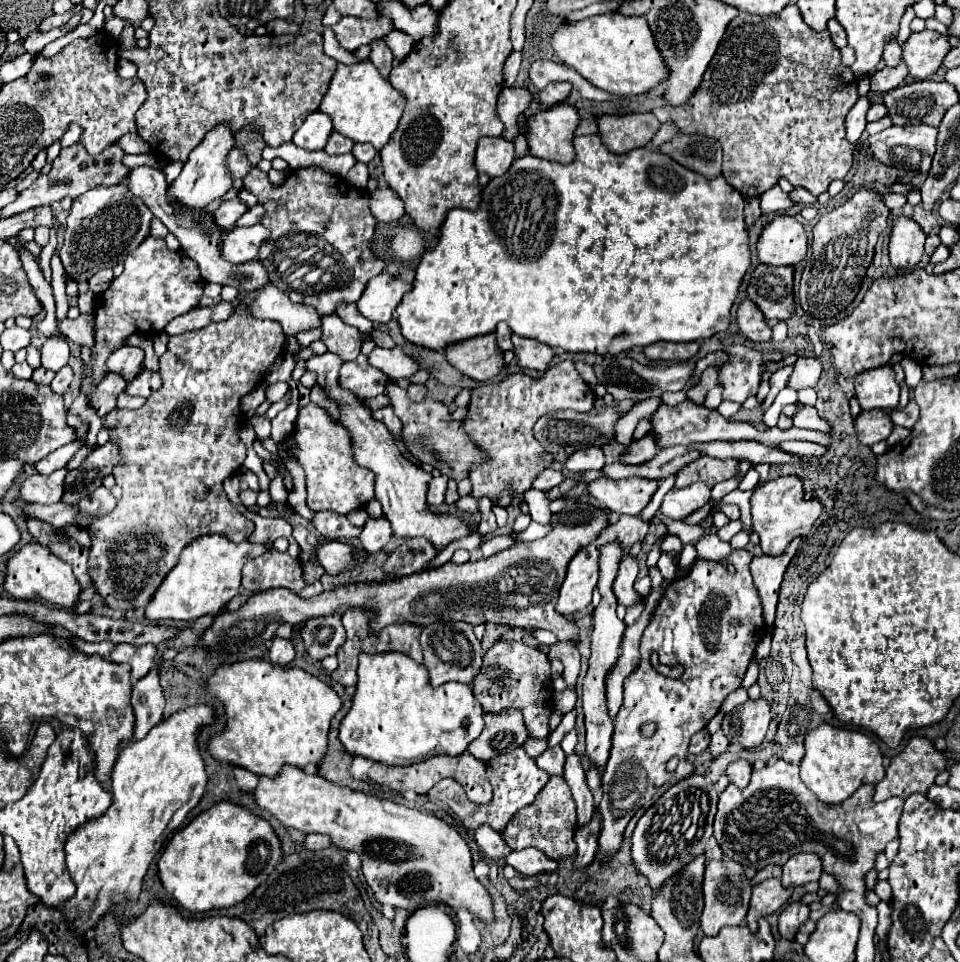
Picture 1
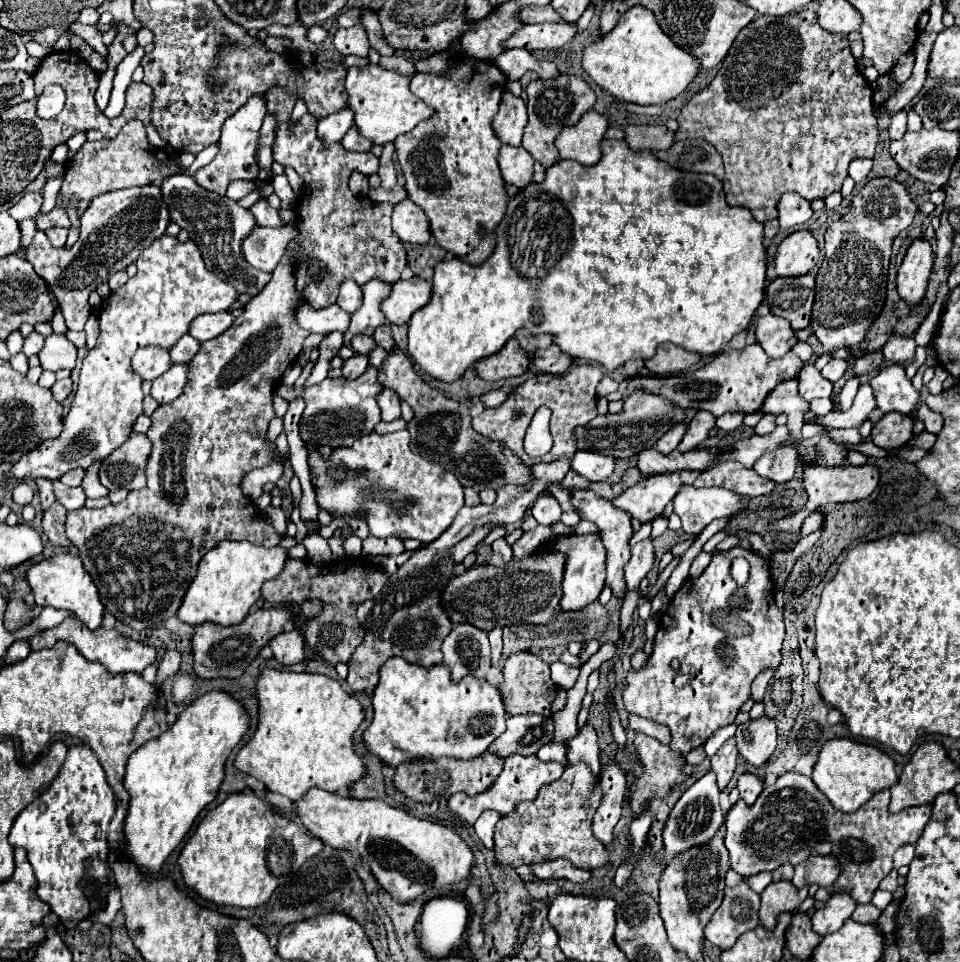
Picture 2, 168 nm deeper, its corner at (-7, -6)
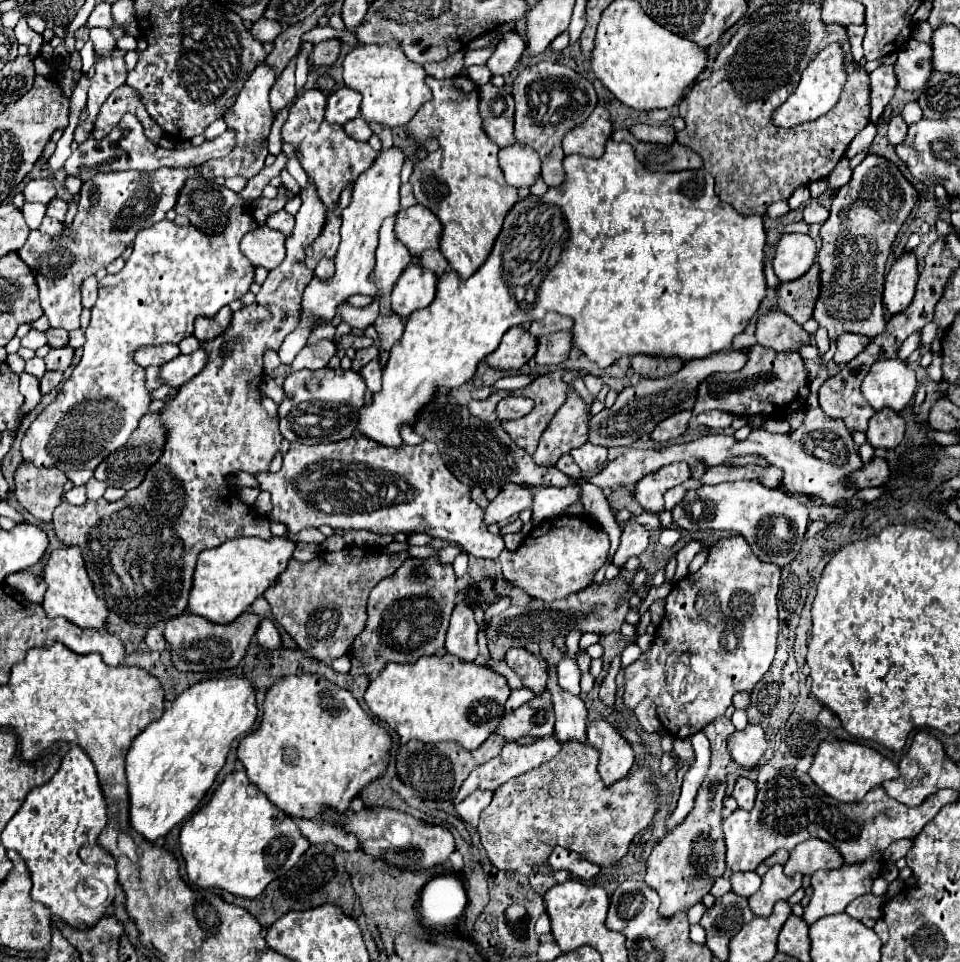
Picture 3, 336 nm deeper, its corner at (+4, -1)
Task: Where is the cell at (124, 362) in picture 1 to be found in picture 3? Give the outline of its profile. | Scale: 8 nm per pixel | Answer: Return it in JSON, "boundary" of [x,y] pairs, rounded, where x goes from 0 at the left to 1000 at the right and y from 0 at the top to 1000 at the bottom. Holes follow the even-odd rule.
{"boundary":[[[172,358],[172,360],[153,360],[143,364],[141,368],[141,376],[147,378],[149,383],[153,380],[170,380],[172,376],[180,374],[182,370],[186,370],[186,360],[184,358]]]}

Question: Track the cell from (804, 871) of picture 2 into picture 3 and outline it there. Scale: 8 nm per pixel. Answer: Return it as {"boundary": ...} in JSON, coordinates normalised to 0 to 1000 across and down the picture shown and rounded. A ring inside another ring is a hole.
{"boundary":[[[839,873],[834,877],[830,877],[818,898],[818,909],[826,911],[830,906],[834,909],[847,909],[849,904],[855,902],[872,902],[878,898],[878,890],[859,873]]]}

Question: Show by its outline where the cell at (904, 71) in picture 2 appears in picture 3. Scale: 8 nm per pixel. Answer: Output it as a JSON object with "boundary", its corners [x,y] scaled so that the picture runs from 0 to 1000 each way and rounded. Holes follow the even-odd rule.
{"boundary":[[[949,40],[939,52],[932,67],[936,91],[953,96],[959,94],[972,79],[972,50],[970,44],[955,44]]]}

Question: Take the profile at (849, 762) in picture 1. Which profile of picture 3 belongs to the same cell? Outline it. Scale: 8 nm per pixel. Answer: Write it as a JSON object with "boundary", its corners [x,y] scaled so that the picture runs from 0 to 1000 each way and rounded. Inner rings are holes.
{"boundary":[[[857,769],[849,792],[843,798],[843,807],[866,830],[874,834],[895,834],[907,819],[918,817],[924,811],[932,811],[936,807],[936,798],[905,775],[880,769]]]}

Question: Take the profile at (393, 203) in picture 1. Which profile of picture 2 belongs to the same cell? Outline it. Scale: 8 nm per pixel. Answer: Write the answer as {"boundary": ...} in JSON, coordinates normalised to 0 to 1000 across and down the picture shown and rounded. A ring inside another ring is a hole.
{"boundary":[[[421,207],[410,213],[408,238],[419,251],[427,253],[446,253],[450,246],[446,238],[446,226],[427,207]]]}

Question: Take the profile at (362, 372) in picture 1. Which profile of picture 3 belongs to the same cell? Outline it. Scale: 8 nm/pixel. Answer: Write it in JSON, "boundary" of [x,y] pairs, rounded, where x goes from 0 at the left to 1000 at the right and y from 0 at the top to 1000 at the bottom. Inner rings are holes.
{"boundary":[[[336,383],[330,387],[311,385],[295,397],[297,414],[291,420],[291,447],[301,459],[353,459],[370,451],[374,426],[380,420],[374,387],[357,383]]]}

